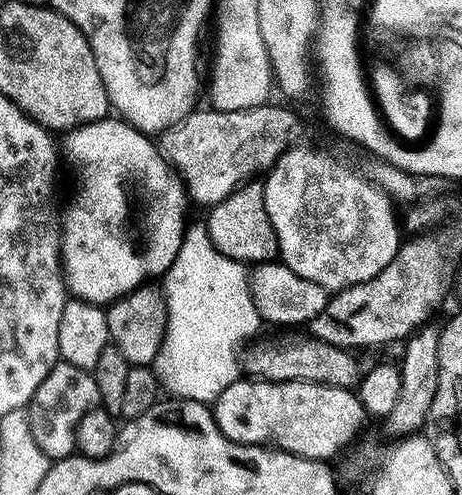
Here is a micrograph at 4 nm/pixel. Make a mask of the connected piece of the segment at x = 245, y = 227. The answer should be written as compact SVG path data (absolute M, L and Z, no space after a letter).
M249 182L208 209L209 218L204 221L210 240L227 260L236 260L246 266L265 261L276 261L279 242L265 209L265 190L260 183Z

